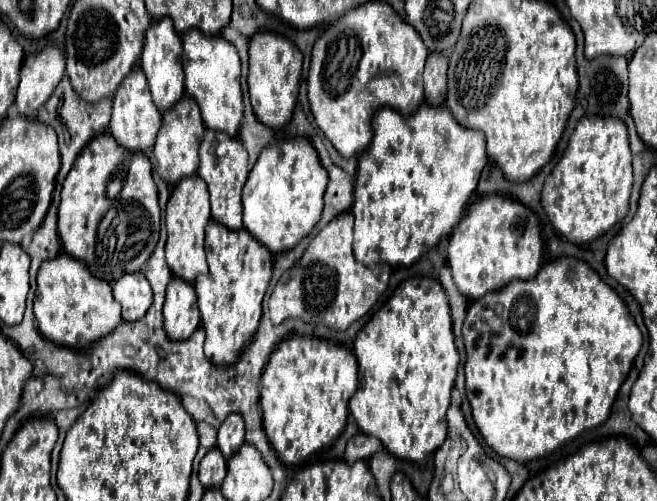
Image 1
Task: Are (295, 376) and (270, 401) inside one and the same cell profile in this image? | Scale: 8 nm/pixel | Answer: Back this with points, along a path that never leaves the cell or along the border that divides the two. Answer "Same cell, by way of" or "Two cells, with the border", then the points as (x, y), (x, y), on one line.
Same cell, by way of (277, 399), (269, 399)

